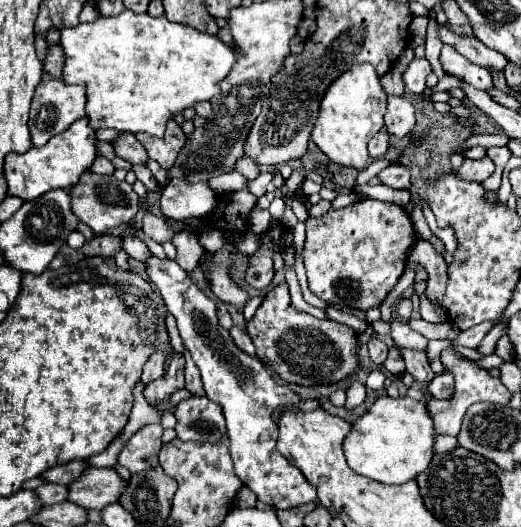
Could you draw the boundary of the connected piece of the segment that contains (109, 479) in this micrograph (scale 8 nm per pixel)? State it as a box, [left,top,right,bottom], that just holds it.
[69,468,127,508]

